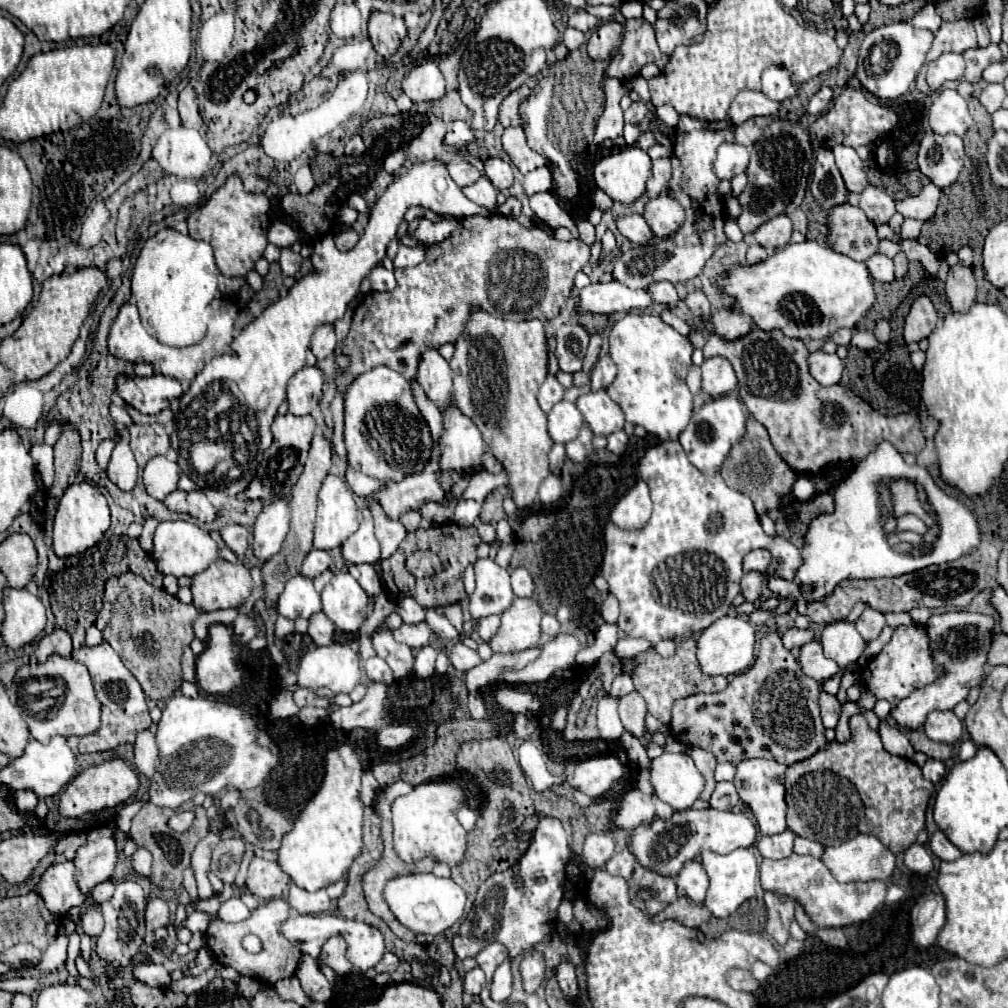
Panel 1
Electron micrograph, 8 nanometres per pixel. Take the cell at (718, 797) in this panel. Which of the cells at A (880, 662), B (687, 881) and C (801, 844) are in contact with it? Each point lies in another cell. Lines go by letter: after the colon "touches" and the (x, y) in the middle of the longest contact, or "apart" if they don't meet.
A: apart
B: apart
C: apart

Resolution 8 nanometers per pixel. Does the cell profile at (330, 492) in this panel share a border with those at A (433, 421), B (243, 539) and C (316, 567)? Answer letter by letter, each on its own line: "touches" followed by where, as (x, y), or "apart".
A: apart
B: apart
C: touches (322, 549)

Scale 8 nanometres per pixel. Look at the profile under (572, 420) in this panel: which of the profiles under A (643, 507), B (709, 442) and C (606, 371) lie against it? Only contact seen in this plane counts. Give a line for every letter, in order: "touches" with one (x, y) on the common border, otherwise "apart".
A: apart
B: apart
C: apart

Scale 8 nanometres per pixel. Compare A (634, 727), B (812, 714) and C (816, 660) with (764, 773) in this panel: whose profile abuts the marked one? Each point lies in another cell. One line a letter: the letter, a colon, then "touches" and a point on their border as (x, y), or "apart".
A: apart
B: touches (763, 758)
C: apart

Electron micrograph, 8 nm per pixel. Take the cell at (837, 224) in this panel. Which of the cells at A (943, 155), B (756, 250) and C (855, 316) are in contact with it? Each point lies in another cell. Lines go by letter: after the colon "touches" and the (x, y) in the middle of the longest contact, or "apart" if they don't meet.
A: apart
B: apart
C: touches (847, 255)

